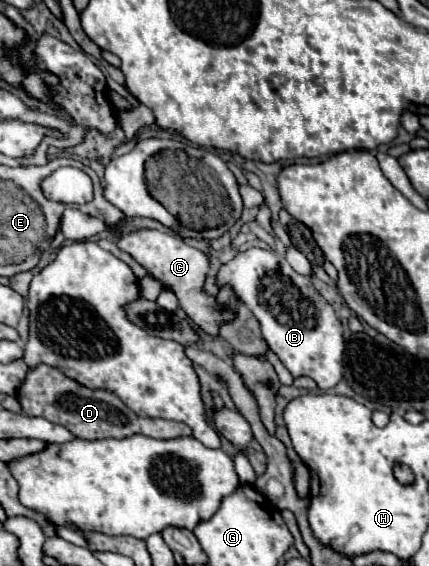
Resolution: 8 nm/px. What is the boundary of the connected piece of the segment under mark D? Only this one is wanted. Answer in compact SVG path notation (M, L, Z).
M45 363L37 365L35 369L29 369L17 397L23 407L23 413L33 415L33 417L43 417L47 421L63 425L79 439L91 439L91 441L107 439L107 437L121 439L133 433L143 433L155 439L173 439L173 437L191 435L191 429L185 423L139 417L131 409L127 409L125 403L117 395L103 391L103 389L87 389L81 383L65 377L59 369L45 365Z

